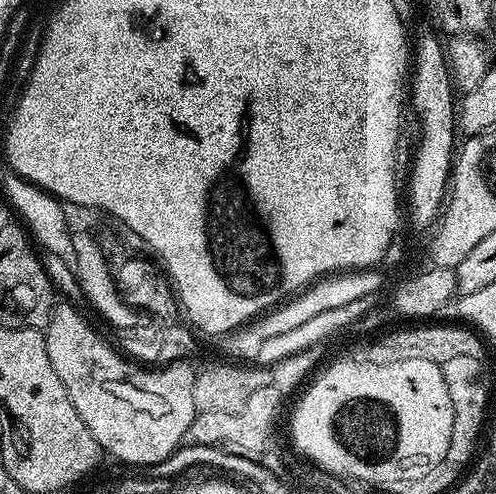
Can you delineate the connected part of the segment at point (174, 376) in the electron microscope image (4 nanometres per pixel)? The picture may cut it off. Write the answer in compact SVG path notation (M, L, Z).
M60 302L52 310L51 322L45 328L49 361L61 377L61 385L73 401L73 409L82 411L82 418L90 424L93 437L99 442L104 452L111 454L112 460L129 464L156 464L169 458L187 439L189 425L195 420L196 410L193 401L193 385L196 368L191 368L187 361L170 362L158 369L146 366L134 367L126 363L69 304Z

